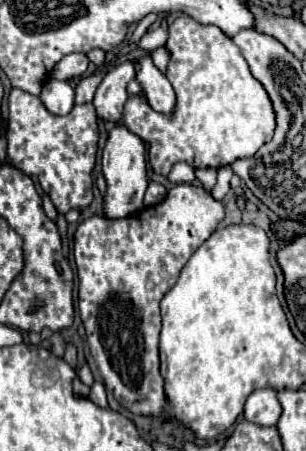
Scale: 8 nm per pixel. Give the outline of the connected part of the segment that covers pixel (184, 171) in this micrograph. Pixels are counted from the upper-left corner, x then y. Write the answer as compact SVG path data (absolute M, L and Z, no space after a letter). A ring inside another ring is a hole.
M175 163L167 179L171 183L195 183L195 171L187 163Z

